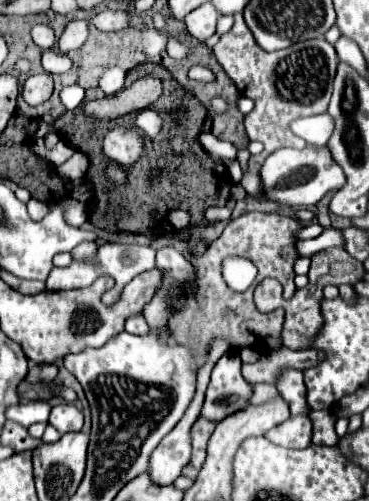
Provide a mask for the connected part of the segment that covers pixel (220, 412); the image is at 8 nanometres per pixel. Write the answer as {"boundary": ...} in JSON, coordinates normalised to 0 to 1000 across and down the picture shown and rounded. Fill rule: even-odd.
{"boundary":[[[615,703],[610,711],[593,715],[593,723],[583,727],[583,735],[572,743],[572,762],[561,770],[561,786],[556,786],[556,806],[550,806],[545,830],[566,830],[566,838],[583,838],[583,842],[604,838],[610,830],[664,814],[675,790],[680,790],[680,766],[669,766],[664,754],[653,750],[648,707],[642,703]]]}

